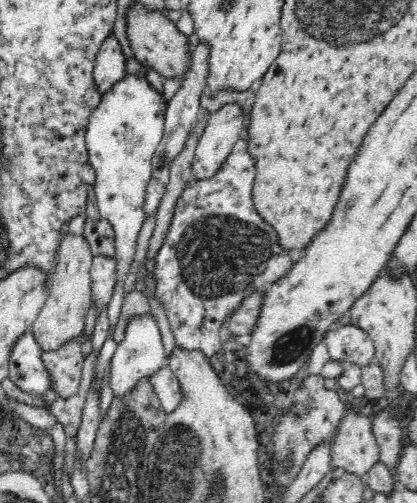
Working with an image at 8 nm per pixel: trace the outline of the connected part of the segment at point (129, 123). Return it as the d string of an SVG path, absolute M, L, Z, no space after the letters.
M144 70L138 76L126 75L110 92L103 94L84 136L89 163L96 173L93 186L98 210L115 232L117 281L109 304L124 304L124 280L136 254L138 232L146 218L143 204L153 171L151 160L163 137L167 108L167 101L148 83Z

